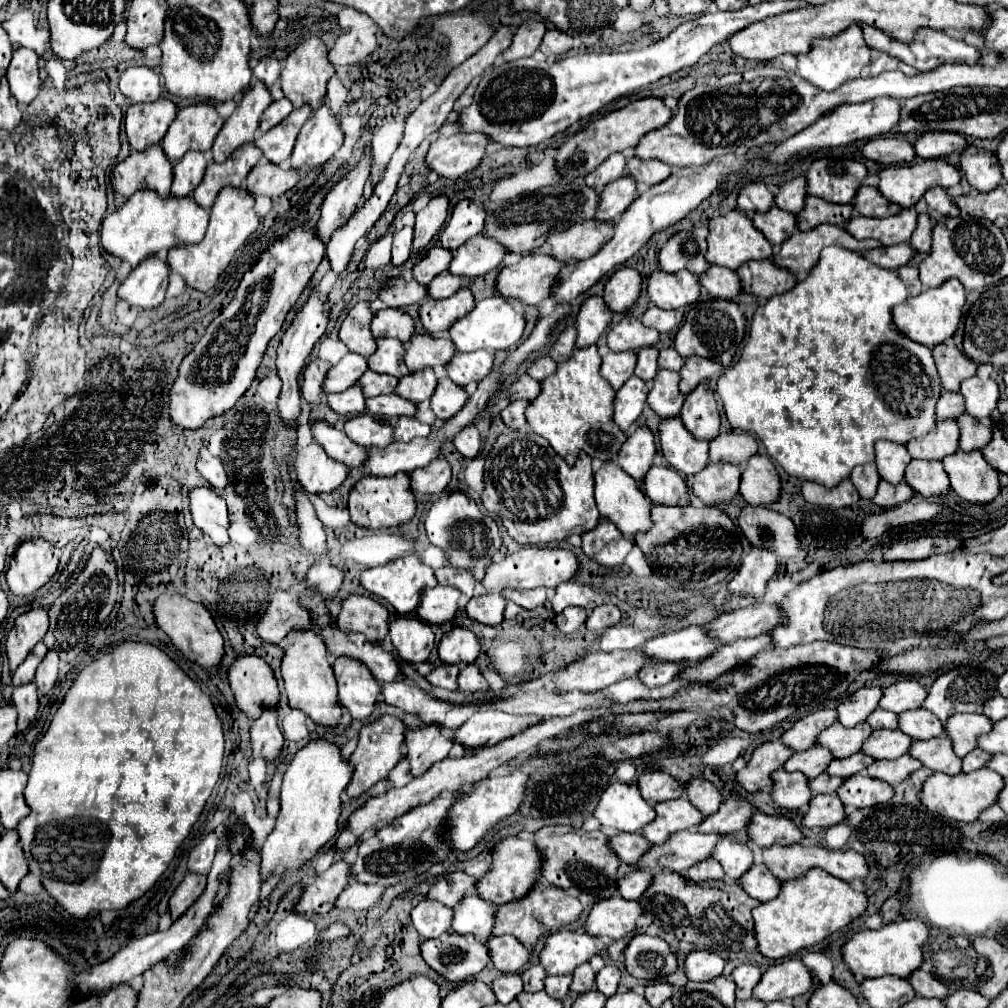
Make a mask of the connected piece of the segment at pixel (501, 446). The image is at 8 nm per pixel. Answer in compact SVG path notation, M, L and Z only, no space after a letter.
M506 430L486 458L484 482L486 490L482 504L490 514L496 514L502 520L510 538L520 544L564 540L572 534L592 530L600 520L594 502L590 456L582 454L574 466L568 466L566 460L550 448L548 440L534 432Z

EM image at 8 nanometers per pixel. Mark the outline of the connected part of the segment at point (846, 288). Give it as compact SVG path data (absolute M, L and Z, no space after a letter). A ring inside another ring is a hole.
M828 246L822 250L822 256L810 276L804 282L798 282L790 292L772 296L766 306L762 306L750 324L750 338L744 346L742 358L738 364L728 368L720 378L718 378L718 394L724 402L726 416L734 428L754 432L766 446L768 454L772 460L776 460L790 476L812 480L818 484L824 484L828 488L838 486L844 478L850 476L852 468L858 464L868 464L874 462L874 444L878 440L890 440L896 444L908 444L914 438L922 438L928 432L934 430L936 426L936 402L940 398L940 376L936 370L936 362L932 356L932 350L928 346L922 346L910 338L906 338L902 332L898 332L896 324L892 322L892 308L898 302L904 302L908 298L908 288L900 280L900 276L894 270L880 268L866 258L862 258L858 252L850 252L840 246ZM880 346L894 346L894 350L878 350Z

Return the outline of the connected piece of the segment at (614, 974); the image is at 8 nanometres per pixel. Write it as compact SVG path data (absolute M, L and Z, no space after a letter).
M604 966L598 974L596 974L596 990L602 992L606 998L616 994L620 982L620 970L616 966Z

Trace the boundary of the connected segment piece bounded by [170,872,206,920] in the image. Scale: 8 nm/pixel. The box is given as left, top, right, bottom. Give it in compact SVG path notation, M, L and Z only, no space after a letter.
M188 872L182 884L176 888L176 892L170 898L172 920L178 920L202 896L204 888L206 888L206 876L194 876L192 872Z

